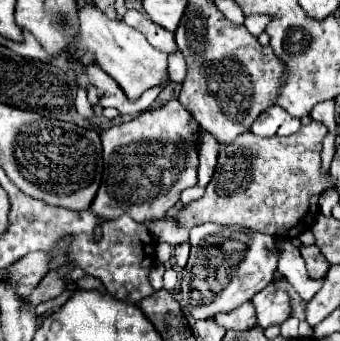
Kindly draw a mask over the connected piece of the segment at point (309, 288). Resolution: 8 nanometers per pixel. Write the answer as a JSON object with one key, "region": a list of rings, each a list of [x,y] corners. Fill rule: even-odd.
{"region":[[[278,241],[278,243],[282,245],[278,271],[300,293],[302,299],[312,299],[318,293],[318,289],[323,286],[324,278],[310,279],[304,259],[300,257],[300,251],[290,241]]]}

